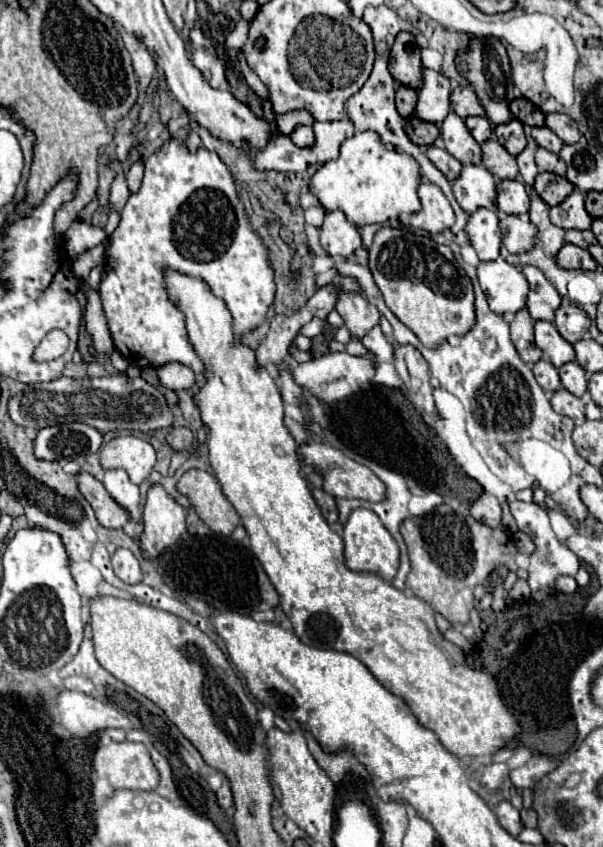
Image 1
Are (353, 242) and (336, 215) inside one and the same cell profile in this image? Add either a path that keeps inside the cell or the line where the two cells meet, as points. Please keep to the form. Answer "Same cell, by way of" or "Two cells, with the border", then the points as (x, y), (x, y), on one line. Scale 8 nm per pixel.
Same cell, by way of (345, 229)

